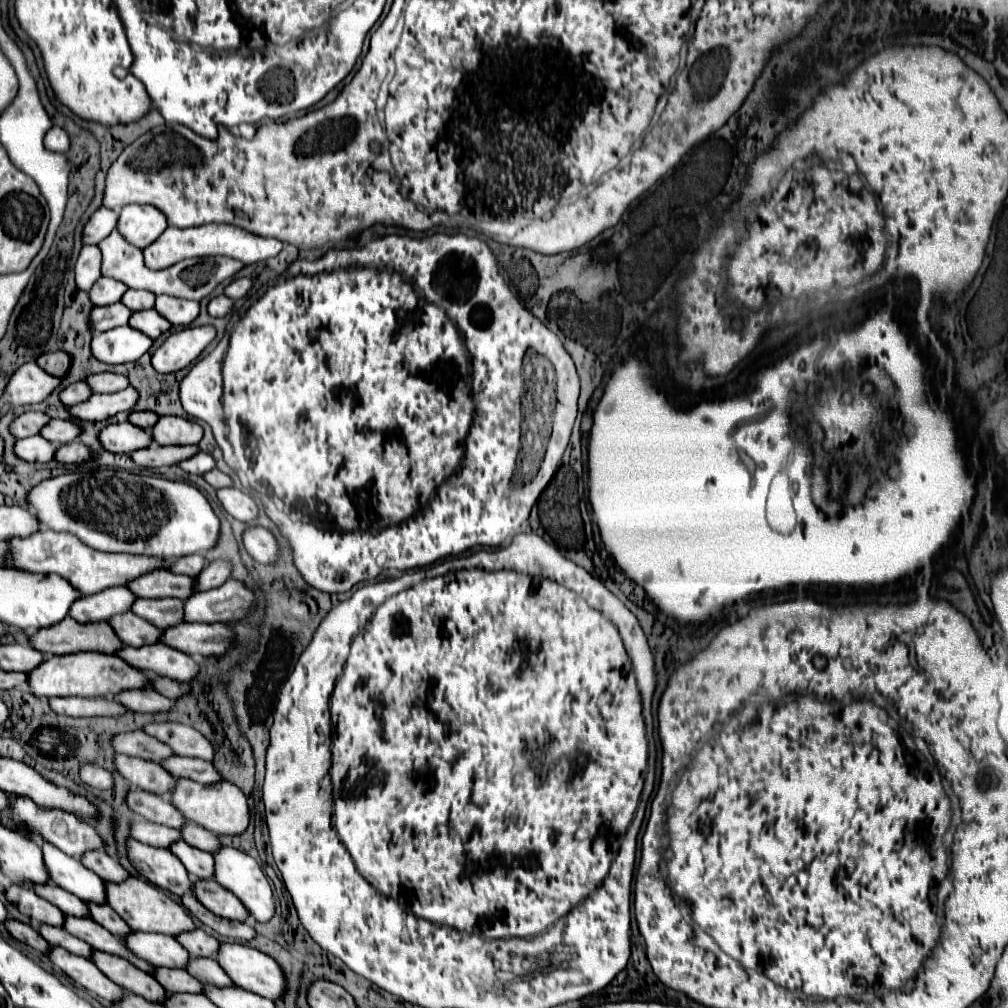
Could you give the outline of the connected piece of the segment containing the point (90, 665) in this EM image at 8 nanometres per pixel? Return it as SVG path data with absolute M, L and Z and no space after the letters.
M70 653L50 657L44 663L40 663L40 667L34 667L32 673L28 673L28 687L36 697L70 697L70 695L104 697L104 695L116 695L122 689L148 687L148 677L116 655Z

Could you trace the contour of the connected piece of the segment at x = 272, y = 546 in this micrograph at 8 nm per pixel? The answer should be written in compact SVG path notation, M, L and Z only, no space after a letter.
M258 525L246 527L242 533L242 543L246 551L258 561L258 563L274 563L278 557L278 545L274 535Z

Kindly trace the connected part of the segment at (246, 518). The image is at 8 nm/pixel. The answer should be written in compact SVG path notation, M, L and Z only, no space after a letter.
M236 487L218 489L218 501L224 507L224 511L238 521L252 523L258 515L258 505L254 503L254 499Z

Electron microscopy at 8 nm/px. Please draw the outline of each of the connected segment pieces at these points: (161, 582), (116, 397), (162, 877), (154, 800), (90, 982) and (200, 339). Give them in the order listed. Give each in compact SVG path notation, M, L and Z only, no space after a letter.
M152 569L128 583L128 589L136 597L178 597L188 599L192 595L192 577L174 575L168 569Z
M132 387L120 391L120 393L110 393L110 395L92 395L90 399L86 399L84 403L66 407L66 411L70 413L72 419L78 421L104 421L120 411L132 411L134 403L136 403L136 391Z
M130 837L126 841L126 853L136 871L150 883L176 895L182 895L186 889L192 889L188 871L184 869L180 859L174 857L168 849L156 849Z
M136 787L128 789L126 805L136 815L140 815L152 823L160 823L160 825L174 827L174 829L180 829L184 823L184 817L180 815L180 811L170 801L166 801L166 797L146 793L146 791L136 789Z
M50 947L48 949L48 959L60 967L68 977L72 977L76 983L86 987L88 991L100 995L106 1001L118 1001L122 995L122 989L112 983L90 959L80 959L72 955L70 951L64 951L62 947Z
M210 325L186 327L172 333L152 355L152 367L158 373L174 373L190 365L214 339L216 331Z

